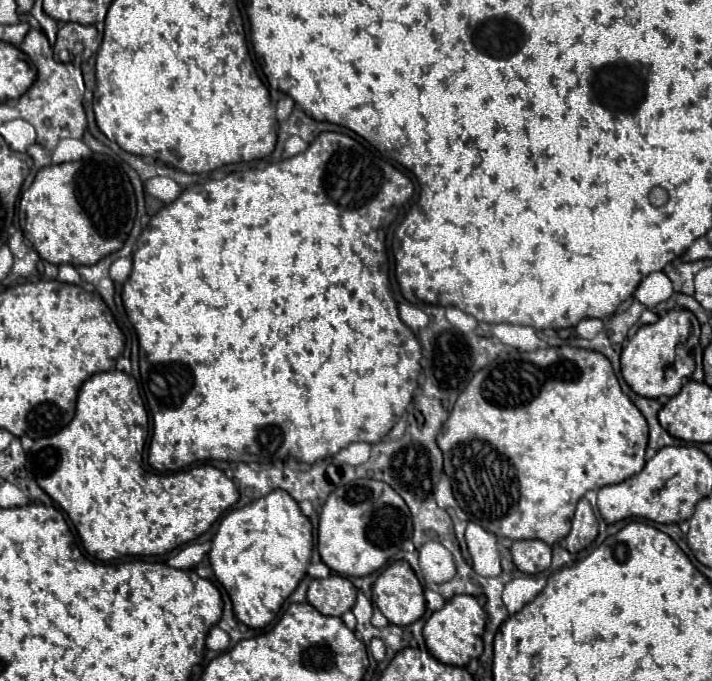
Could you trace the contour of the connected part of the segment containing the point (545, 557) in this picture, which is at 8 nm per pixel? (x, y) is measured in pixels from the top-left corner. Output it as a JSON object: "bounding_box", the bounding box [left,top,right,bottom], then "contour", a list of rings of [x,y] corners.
{"bounding_box":[512,539,552,575],"contour":[[[528,539],[528,541],[514,541],[512,545],[512,559],[514,565],[528,575],[536,575],[544,569],[550,567],[550,557],[552,557],[552,547],[546,545],[544,541],[538,539]]]}

